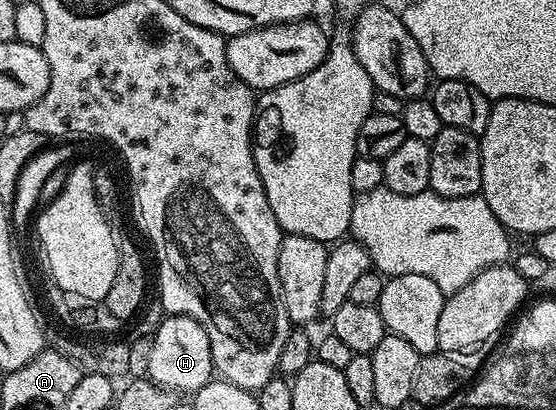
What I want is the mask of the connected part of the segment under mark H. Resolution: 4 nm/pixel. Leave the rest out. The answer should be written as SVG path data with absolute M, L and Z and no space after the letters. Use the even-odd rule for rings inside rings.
M190 316L164 317L165 321L152 333L153 345L149 362L148 379L160 388L167 388L174 394L192 394L214 379L215 369L211 358L211 342L207 330Z

